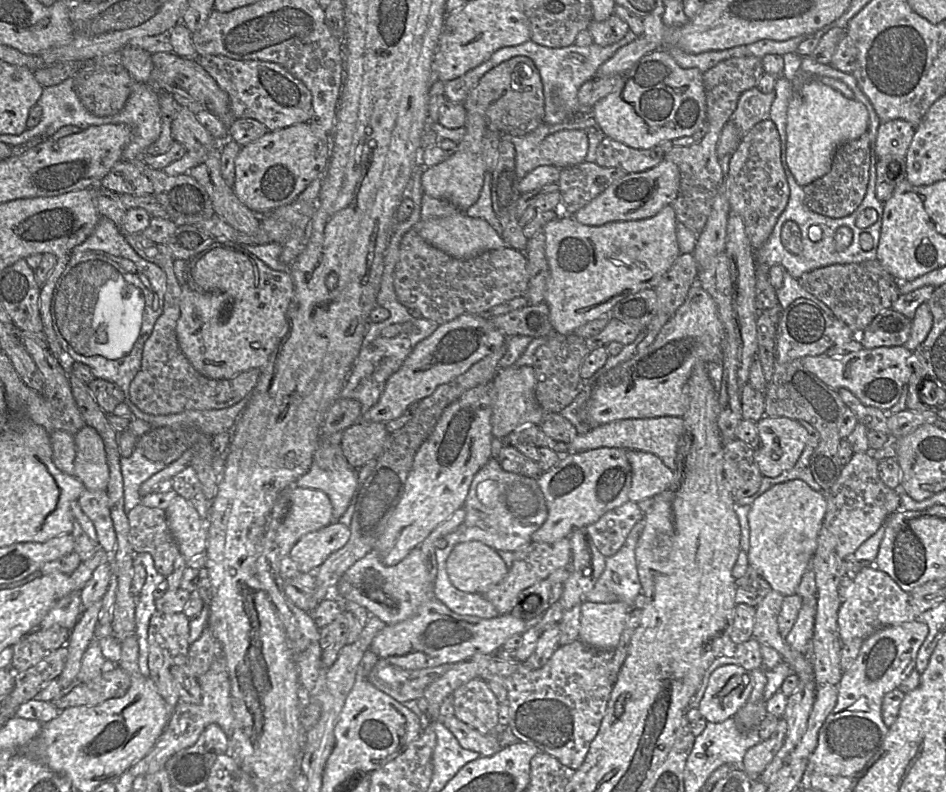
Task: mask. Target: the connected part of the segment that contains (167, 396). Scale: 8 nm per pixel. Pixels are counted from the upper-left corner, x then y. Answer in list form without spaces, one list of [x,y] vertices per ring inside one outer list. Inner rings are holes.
[[[141,233],[124,234],[124,238],[140,257],[159,266],[167,277],[163,311],[144,343],[140,370],[129,385],[128,398],[131,403],[144,413],[166,415],[187,410],[227,408],[250,395],[258,382],[261,369],[250,369],[230,379],[212,379],[196,371],[182,352],[176,334],[182,286],[175,276],[174,257],[168,246],[155,243]]]

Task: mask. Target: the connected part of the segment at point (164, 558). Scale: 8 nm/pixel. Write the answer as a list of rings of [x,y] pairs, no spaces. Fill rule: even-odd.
[[[139,503],[127,512],[129,542],[135,553],[149,553],[157,572],[167,577],[173,571],[179,547],[168,526],[165,510]]]

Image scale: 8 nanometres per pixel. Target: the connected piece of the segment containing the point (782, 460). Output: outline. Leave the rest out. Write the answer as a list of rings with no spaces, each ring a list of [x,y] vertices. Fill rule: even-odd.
[[[764,415],[757,422],[759,446],[754,460],[764,477],[776,477],[790,470],[801,456],[807,430],[799,421]]]

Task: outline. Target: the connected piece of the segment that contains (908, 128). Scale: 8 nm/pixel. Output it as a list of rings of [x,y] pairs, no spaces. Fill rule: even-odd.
[[[905,120],[881,122],[875,140],[876,158],[884,156],[905,158],[914,133],[915,127]]]

